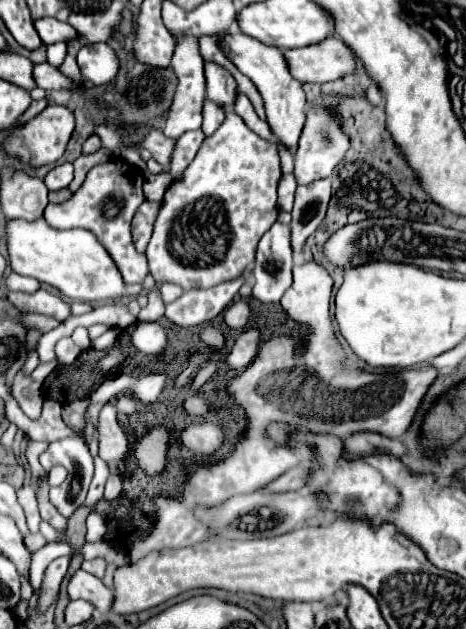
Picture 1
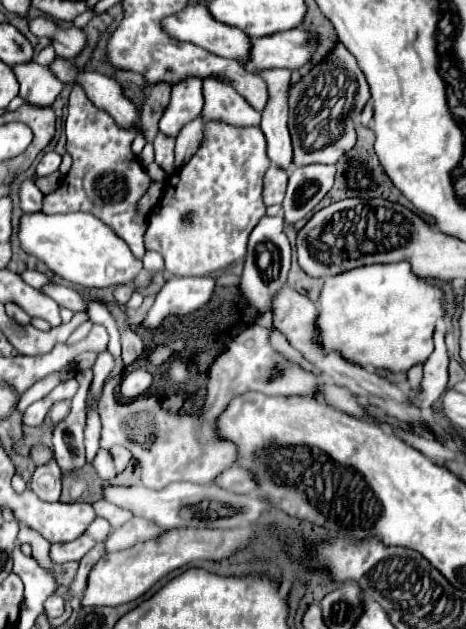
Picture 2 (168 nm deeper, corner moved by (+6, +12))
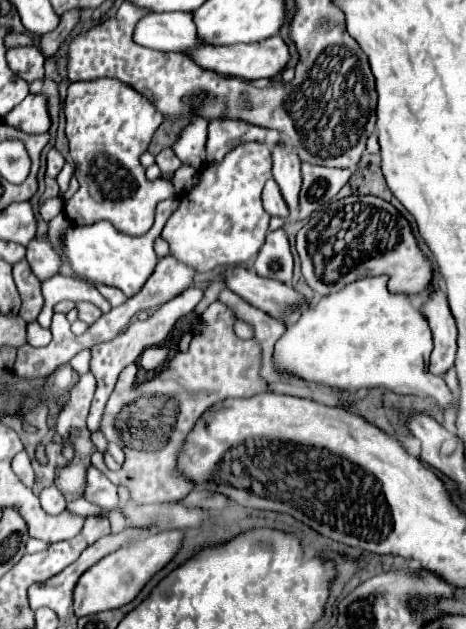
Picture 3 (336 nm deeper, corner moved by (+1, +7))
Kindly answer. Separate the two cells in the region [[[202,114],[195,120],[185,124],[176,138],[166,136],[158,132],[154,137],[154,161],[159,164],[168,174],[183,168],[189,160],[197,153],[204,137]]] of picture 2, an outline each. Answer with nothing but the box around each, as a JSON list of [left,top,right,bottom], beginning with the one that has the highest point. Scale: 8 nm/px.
[[173,114,206,170],[152,132,176,174]]

